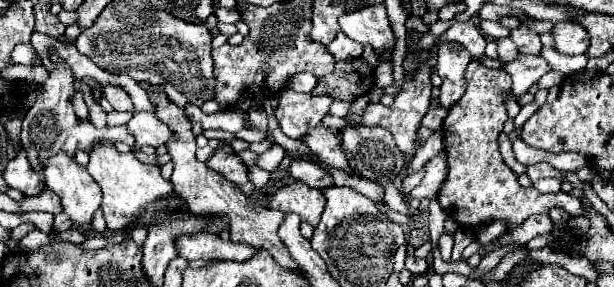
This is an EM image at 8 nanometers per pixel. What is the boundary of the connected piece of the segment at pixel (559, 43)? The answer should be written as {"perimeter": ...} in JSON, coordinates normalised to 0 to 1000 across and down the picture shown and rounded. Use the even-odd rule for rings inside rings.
{"perimeter":[[[912,73],[899,101],[902,164],[915,192],[945,192],[958,171],[958,115],[945,87],[928,87],[925,73]]]}

